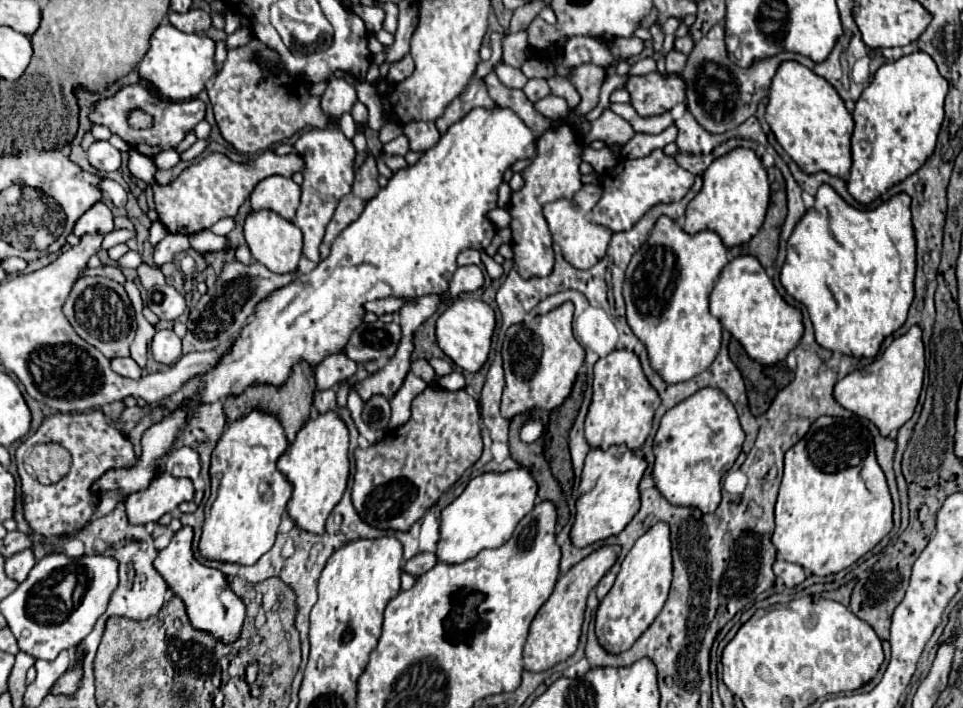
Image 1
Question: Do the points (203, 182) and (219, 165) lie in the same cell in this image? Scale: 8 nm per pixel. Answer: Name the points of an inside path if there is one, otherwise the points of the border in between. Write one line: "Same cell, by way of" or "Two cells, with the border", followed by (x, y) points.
Same cell, by way of (212, 175)

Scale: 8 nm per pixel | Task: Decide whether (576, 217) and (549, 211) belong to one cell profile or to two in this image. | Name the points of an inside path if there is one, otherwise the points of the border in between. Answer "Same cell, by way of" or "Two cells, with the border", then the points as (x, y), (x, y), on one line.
Same cell, by way of (562, 212)

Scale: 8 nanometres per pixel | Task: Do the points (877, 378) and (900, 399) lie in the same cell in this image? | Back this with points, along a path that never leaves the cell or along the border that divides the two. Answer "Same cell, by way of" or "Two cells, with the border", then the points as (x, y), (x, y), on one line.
Same cell, by way of (891, 390)

